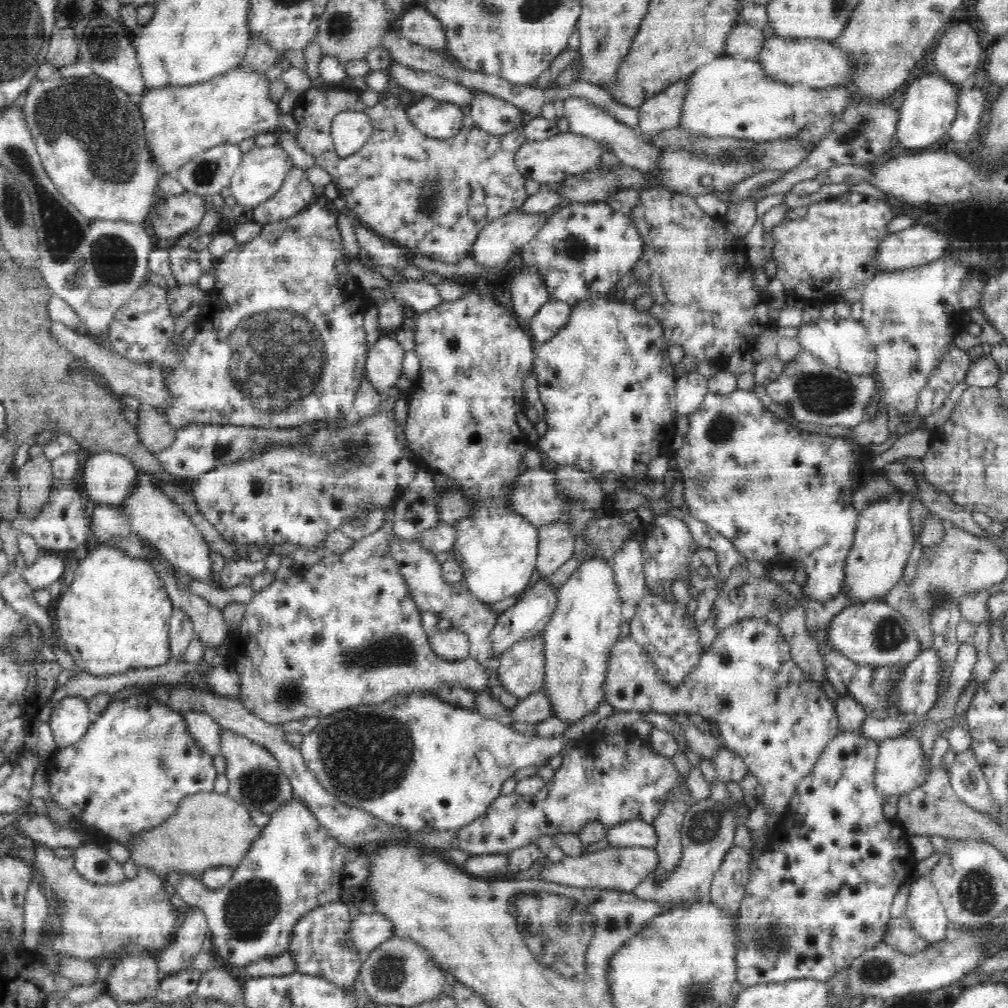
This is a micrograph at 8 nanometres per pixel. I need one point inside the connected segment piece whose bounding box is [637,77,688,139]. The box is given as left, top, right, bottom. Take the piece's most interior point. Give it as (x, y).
(662, 111)

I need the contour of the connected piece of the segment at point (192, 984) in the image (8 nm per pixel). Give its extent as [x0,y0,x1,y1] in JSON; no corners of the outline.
[157,968,202,1003]

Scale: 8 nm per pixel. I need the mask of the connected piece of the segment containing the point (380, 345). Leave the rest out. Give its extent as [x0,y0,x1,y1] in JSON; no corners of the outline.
[365,334,404,394]

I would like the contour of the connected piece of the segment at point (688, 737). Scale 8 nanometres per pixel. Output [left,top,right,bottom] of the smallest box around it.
[673,714,725,759]

